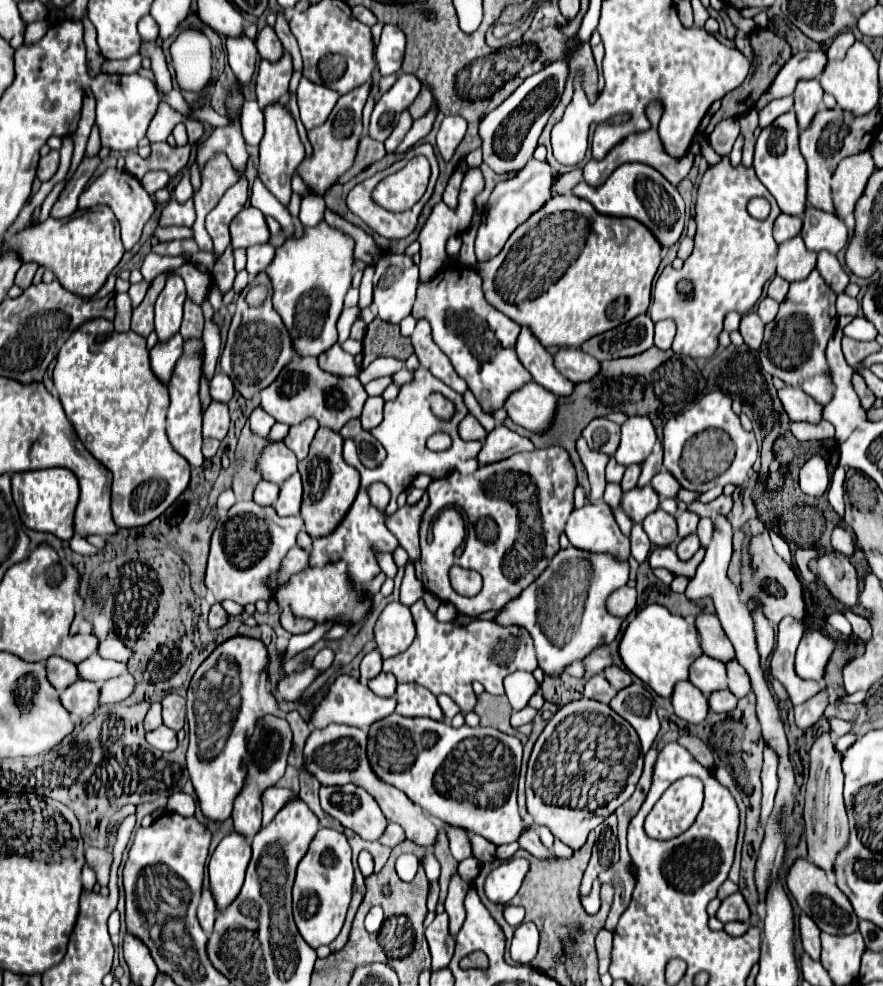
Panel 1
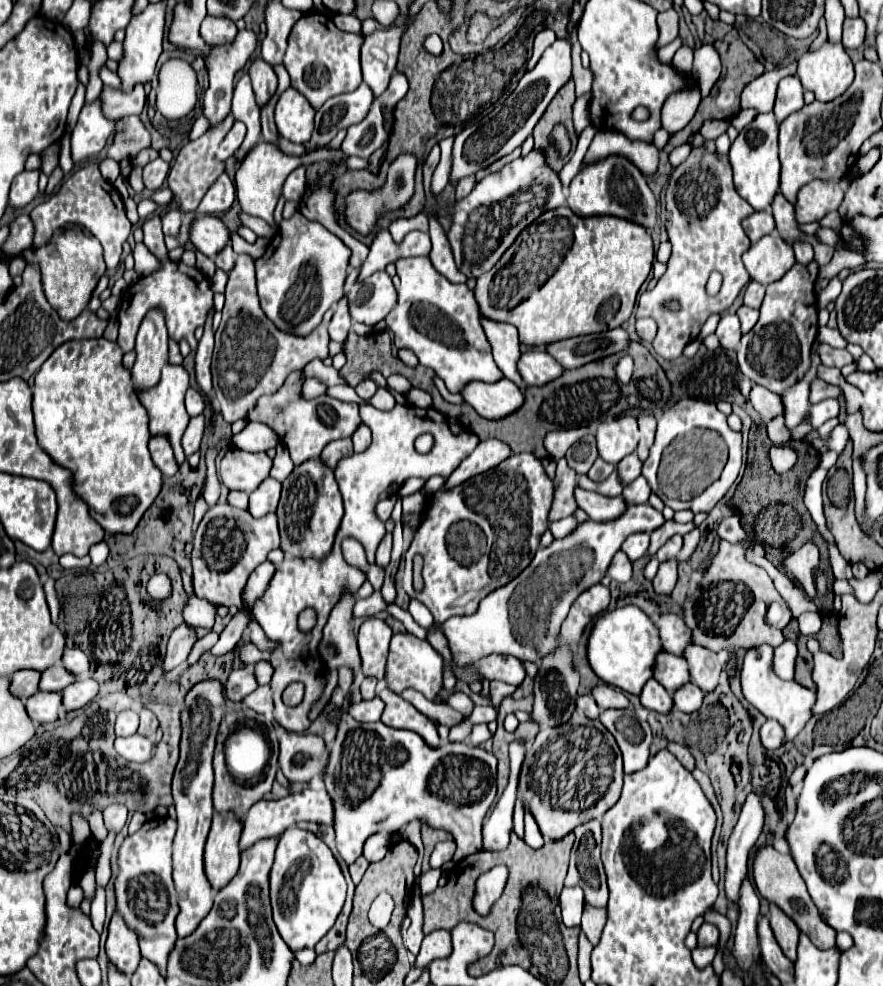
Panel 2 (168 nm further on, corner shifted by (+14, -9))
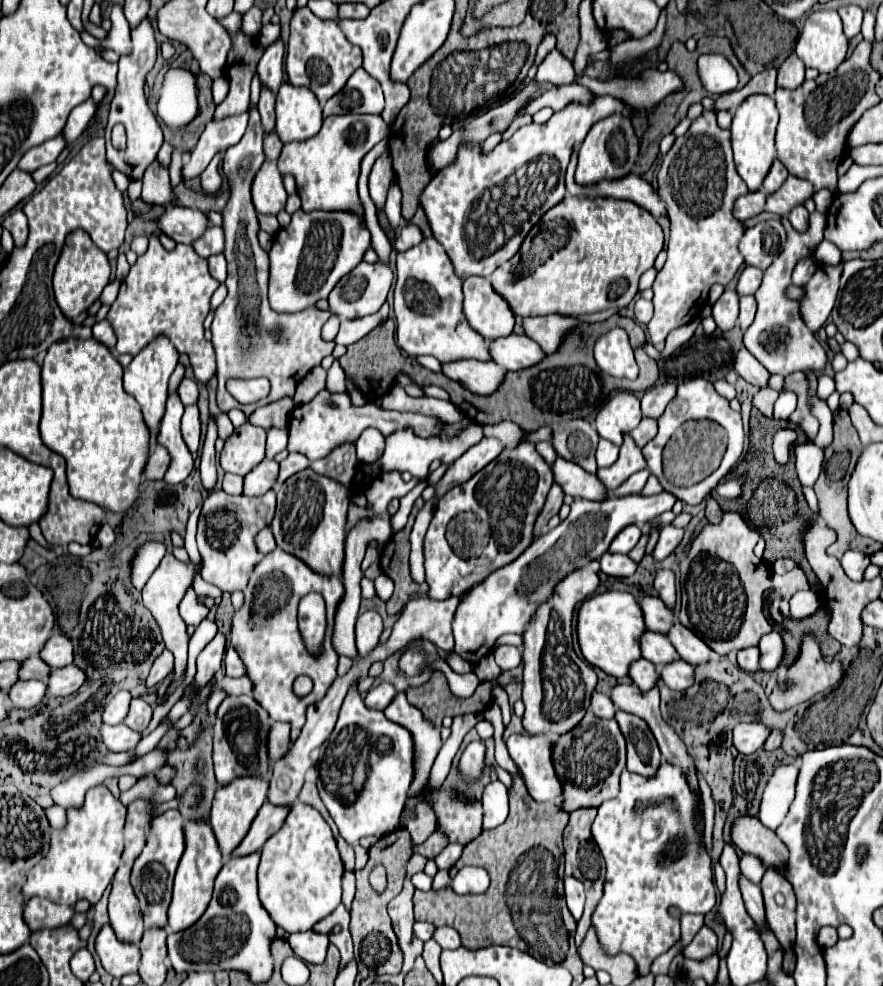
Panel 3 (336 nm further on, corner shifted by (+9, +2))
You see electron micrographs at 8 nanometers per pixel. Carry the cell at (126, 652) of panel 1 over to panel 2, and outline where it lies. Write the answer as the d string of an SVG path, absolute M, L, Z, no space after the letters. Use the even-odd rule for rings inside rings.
M64 649L64 657L62 657L62 665L68 673L82 677L88 673L88 665L90 665L90 657L86 653L82 653L80 649Z

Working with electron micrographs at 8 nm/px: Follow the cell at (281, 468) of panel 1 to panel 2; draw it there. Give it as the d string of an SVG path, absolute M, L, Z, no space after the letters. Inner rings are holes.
M230 447L222 457L218 477L222 479L224 487L250 493L268 477L270 467L272 459L266 453L248 453Z

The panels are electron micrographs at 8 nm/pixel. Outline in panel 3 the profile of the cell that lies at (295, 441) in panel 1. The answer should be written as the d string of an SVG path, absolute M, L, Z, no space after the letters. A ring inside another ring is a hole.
M291 452L281 464L281 470L279 470L279 480L285 482L287 476L291 476L295 470L303 470L309 466L309 460L303 456L303 454L297 454L297 452Z

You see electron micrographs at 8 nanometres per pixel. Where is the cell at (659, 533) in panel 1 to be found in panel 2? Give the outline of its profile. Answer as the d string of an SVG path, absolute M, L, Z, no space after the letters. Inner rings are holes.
M634 533L622 543L622 551L630 557L630 561L636 561L646 555L650 545L650 535L648 533Z

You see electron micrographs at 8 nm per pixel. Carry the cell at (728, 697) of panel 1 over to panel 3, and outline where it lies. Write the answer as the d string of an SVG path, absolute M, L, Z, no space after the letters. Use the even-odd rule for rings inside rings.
M677 660L677 662L671 662L663 668L661 672L661 680L671 688L671 690L677 690L677 692L685 692L687 688L691 688L695 684L695 670L691 668L691 664L683 662L683 660Z

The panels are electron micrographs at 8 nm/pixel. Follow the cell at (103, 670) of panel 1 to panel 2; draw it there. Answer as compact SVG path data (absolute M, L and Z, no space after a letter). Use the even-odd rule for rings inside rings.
M52 665L42 671L42 683L38 683L38 691L62 691L66 685L70 685L76 677L68 673L62 665Z

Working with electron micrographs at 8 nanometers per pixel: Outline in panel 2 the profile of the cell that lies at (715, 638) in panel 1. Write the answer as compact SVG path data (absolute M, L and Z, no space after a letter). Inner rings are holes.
M664 613L654 619L658 627L658 635L662 641L662 649L674 655L682 655L684 647L690 645L690 629L686 627L684 619L676 613Z

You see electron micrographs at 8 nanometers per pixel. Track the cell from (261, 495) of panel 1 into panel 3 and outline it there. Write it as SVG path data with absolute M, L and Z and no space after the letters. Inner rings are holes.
M225 474L223 478L223 490L227 494L243 494L243 478L235 476L235 474Z

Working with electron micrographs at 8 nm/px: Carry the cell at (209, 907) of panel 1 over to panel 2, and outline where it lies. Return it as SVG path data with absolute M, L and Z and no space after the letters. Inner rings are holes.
M202 681L196 683L184 699L182 707L182 743L180 743L180 761L176 765L172 795L176 805L176 821L178 831L174 837L174 885L178 893L180 913L176 917L176 933L178 937L188 937L202 917L212 909L214 891L204 873L204 843L212 823L212 785L214 785L214 769L212 769L212 753L216 745L218 725L226 713L224 709L226 697L220 681Z

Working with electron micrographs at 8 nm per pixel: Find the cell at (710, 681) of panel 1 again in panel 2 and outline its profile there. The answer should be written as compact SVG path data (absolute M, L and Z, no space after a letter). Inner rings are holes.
M658 653L654 663L654 679L668 689L668 693L674 693L678 687L690 681L688 665L682 657L674 657L672 653Z

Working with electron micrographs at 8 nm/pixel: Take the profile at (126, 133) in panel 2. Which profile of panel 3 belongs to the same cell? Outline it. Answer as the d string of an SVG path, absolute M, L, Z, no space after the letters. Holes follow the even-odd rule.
M143 18L137 28L131 30L131 54L125 54L119 58L119 76L117 76L117 92L111 102L109 122L105 128L105 140L107 140L107 160L121 170L123 174L139 180L143 176L143 170L155 160L161 144L163 144L163 132L155 118L155 114L149 110L145 100L145 80L151 72L155 60L159 56L159 44L155 40L155 26L151 18ZM121 122L127 130L127 148L117 150L111 144L111 128Z

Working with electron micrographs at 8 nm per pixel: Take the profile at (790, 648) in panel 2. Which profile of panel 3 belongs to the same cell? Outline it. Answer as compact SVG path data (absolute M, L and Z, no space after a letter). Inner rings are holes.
M773 630L771 634L765 634L759 642L759 650L761 650L761 662L763 662L763 670L777 670L783 662L785 656L785 646L783 646L783 638L777 630Z

